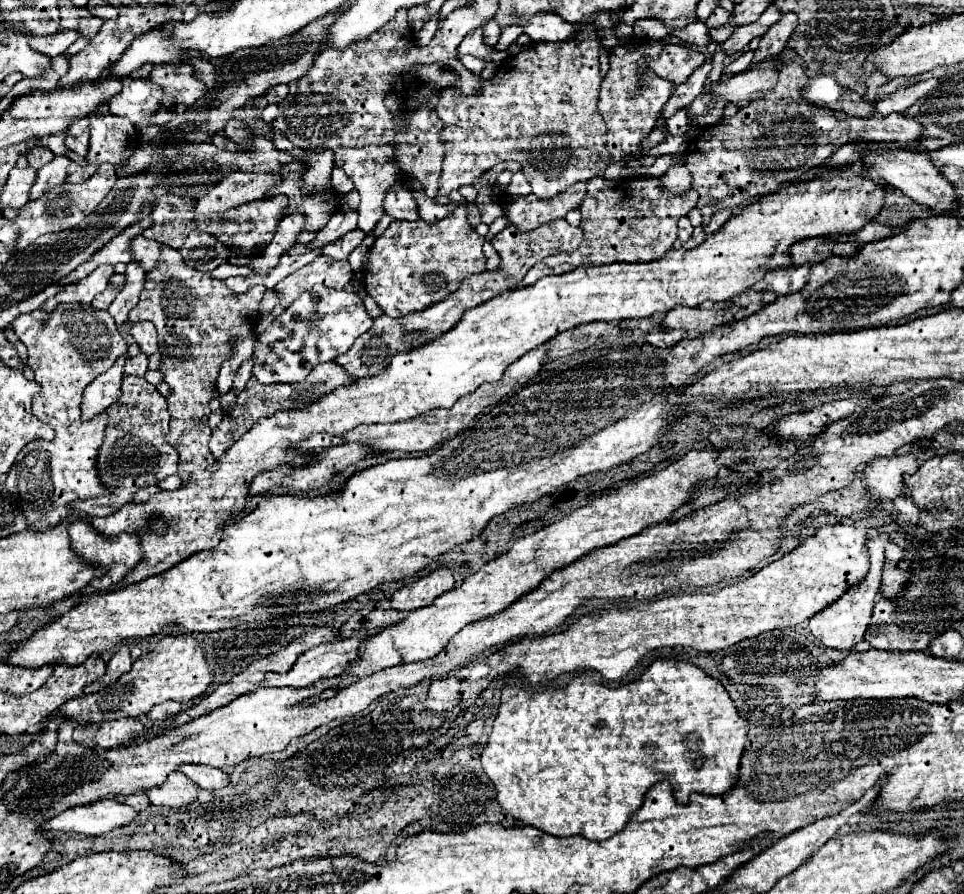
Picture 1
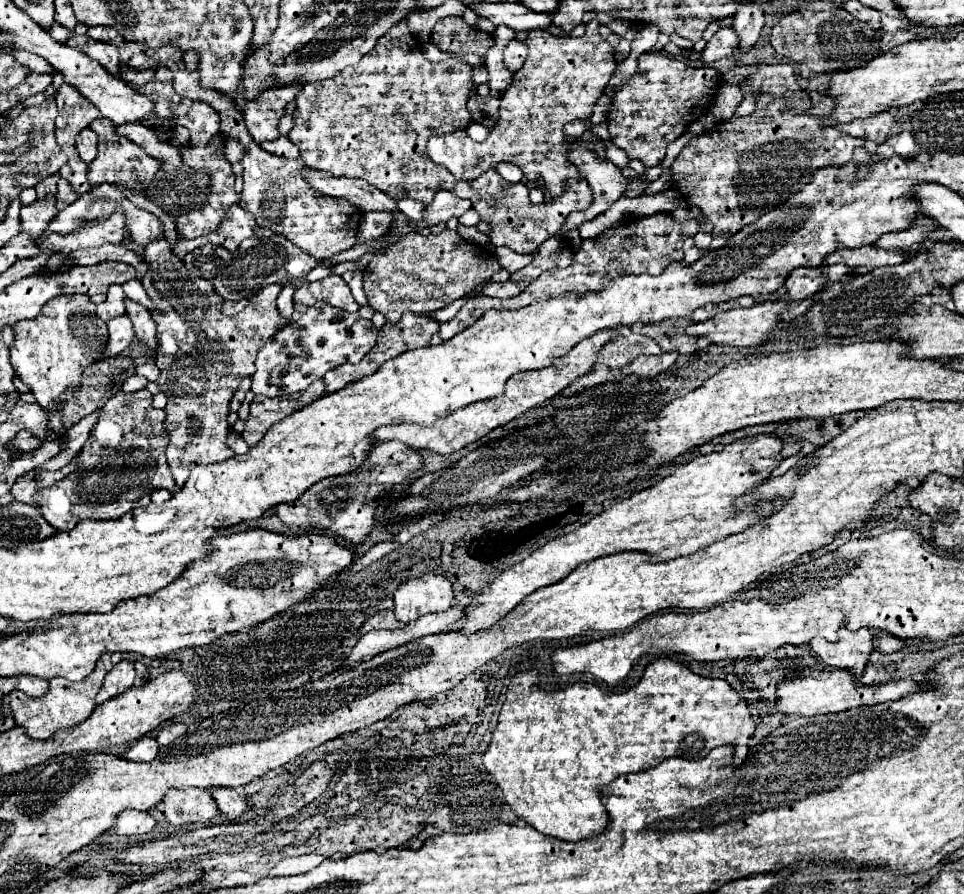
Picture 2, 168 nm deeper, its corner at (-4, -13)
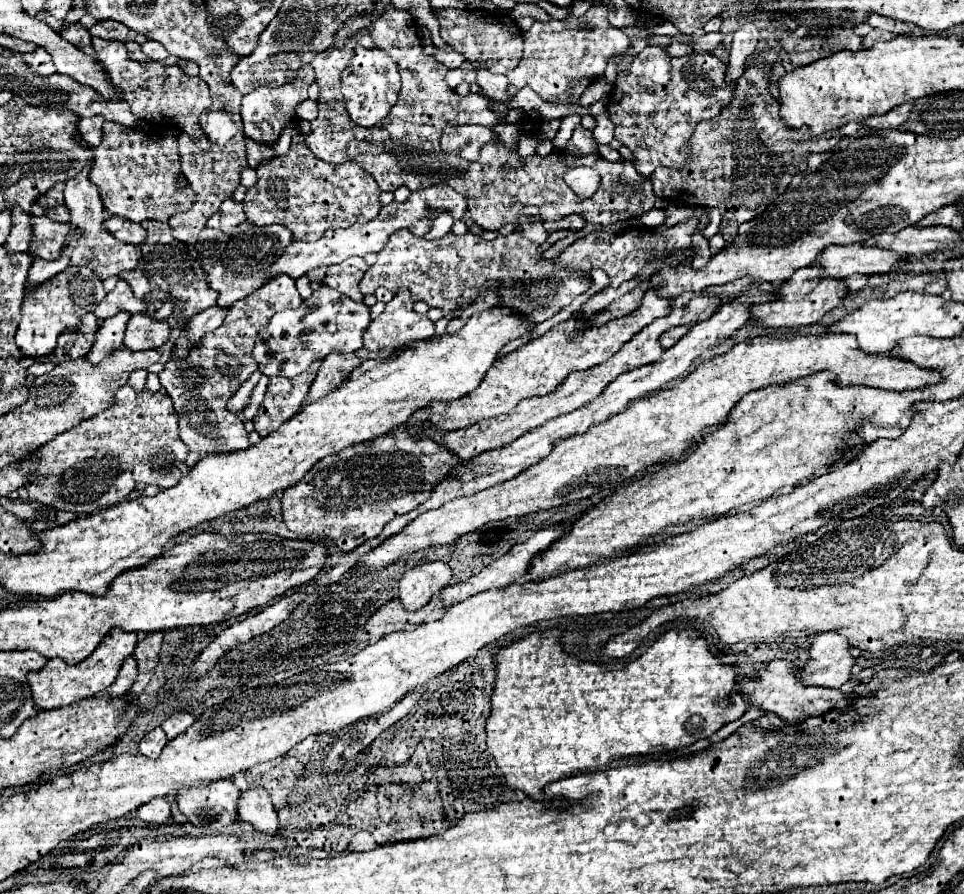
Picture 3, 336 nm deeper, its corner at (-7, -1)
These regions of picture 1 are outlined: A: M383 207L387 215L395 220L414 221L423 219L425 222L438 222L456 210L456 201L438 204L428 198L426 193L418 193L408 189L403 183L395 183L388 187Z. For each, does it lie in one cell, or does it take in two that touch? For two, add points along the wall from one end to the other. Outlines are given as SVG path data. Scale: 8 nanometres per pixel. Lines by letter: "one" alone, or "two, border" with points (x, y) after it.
A: two, border (412, 191), (417, 202), (420, 218)

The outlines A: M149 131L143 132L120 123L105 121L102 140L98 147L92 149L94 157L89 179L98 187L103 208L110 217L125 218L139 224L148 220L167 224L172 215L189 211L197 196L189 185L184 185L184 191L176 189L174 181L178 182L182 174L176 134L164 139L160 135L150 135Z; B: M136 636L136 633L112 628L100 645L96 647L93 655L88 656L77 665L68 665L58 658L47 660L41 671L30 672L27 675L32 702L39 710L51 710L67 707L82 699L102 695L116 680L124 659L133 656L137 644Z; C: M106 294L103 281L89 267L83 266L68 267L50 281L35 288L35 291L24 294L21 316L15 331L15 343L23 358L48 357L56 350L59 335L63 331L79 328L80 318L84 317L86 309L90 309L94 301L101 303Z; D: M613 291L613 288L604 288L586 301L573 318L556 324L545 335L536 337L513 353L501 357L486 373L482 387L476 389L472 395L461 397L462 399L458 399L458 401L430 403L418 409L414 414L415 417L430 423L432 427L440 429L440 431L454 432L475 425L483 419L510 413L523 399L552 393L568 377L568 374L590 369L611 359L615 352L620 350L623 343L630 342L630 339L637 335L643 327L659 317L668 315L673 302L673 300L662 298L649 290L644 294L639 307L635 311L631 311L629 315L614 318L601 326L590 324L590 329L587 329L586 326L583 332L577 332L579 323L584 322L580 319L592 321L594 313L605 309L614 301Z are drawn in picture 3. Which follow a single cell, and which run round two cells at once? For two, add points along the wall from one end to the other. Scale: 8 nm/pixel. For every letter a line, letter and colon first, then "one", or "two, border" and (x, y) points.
A: one
B: one
C: one
D: one

